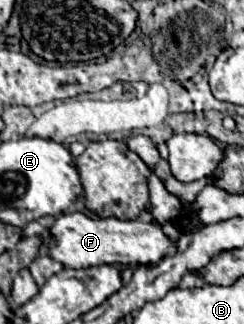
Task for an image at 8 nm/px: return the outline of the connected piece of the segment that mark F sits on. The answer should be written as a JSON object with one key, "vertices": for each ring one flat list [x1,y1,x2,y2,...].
{"vertices":[[67,213,57,217,49,227,49,231,51,231,49,237,51,257,59,259,59,263,73,269,87,269,101,263,151,265,151,263,159,263,165,257,175,255,177,251,177,245,163,233,159,223,143,221,143,219,135,219,135,221,121,221,115,217,91,219,83,213]]}

